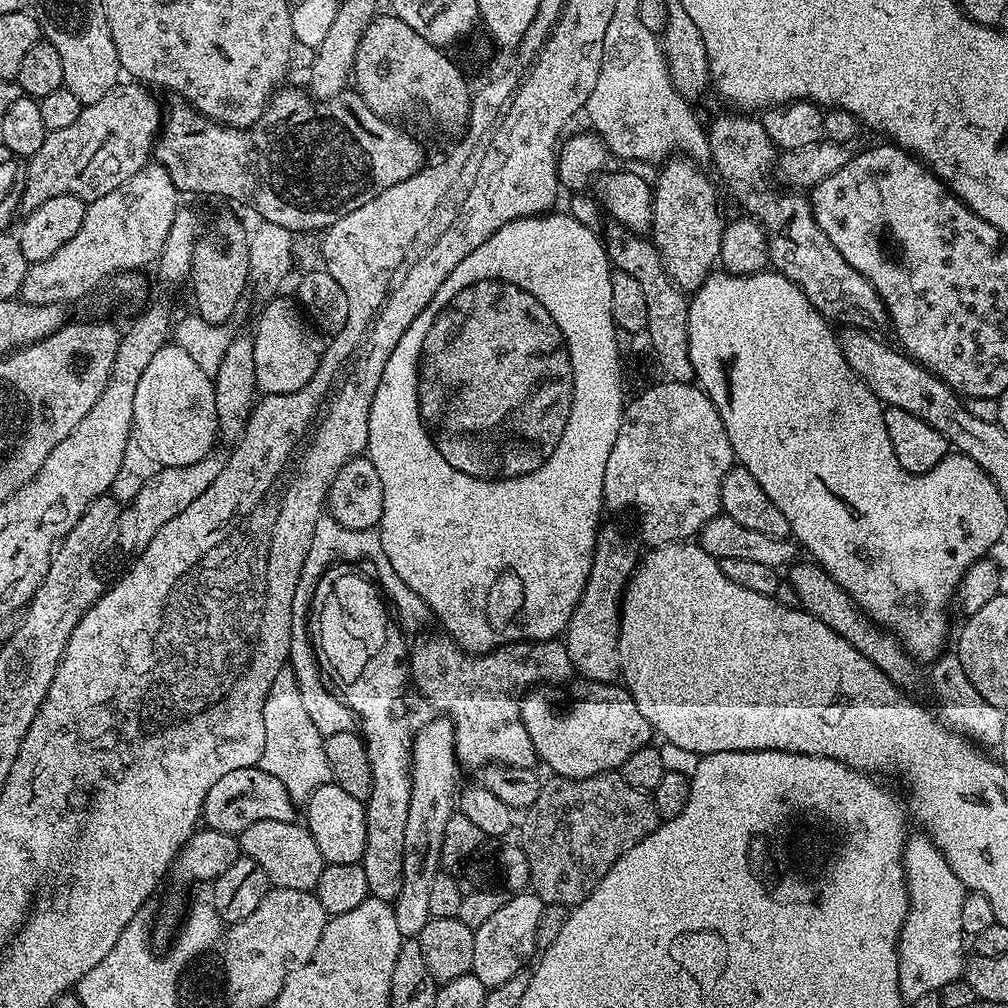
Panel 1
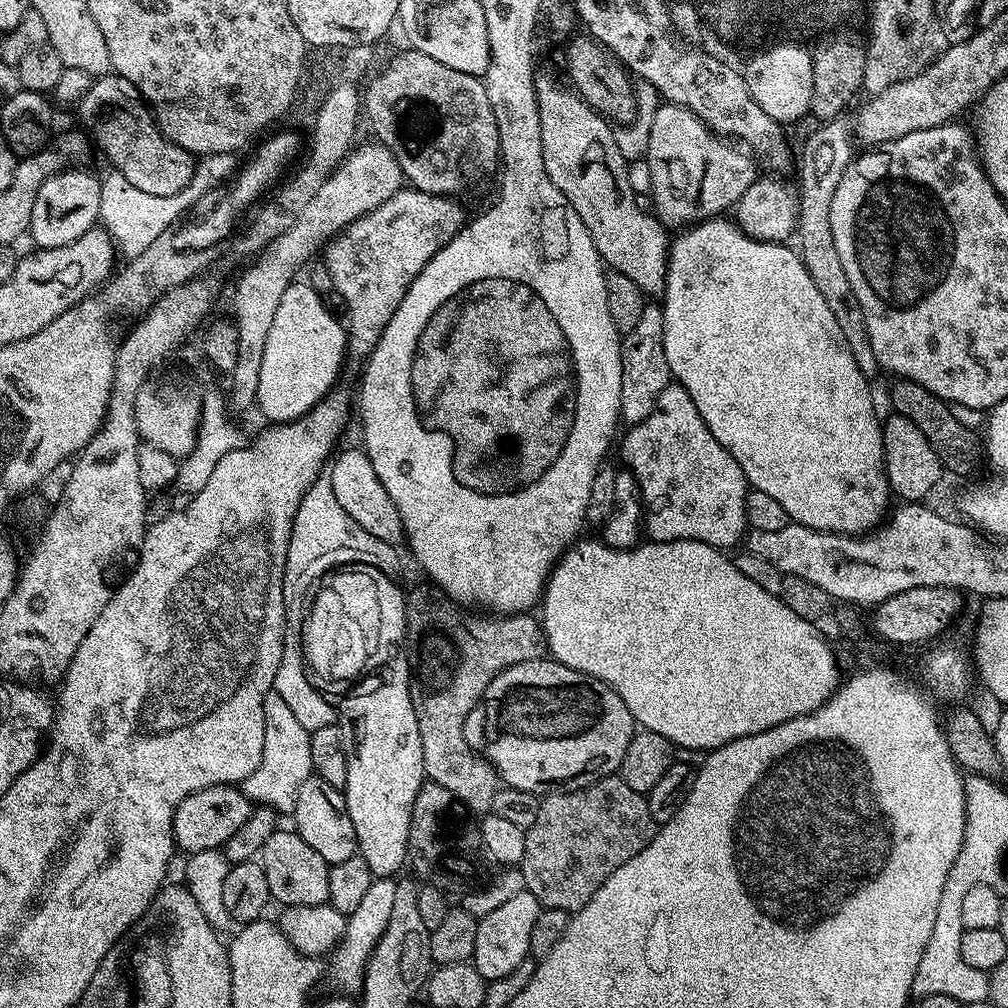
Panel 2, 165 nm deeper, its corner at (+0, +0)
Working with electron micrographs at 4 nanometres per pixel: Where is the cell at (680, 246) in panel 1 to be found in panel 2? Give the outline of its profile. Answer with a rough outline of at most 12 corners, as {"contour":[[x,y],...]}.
{"contour":[[661,103],[646,159],[656,219],[735,209],[757,161],[683,104]]}

